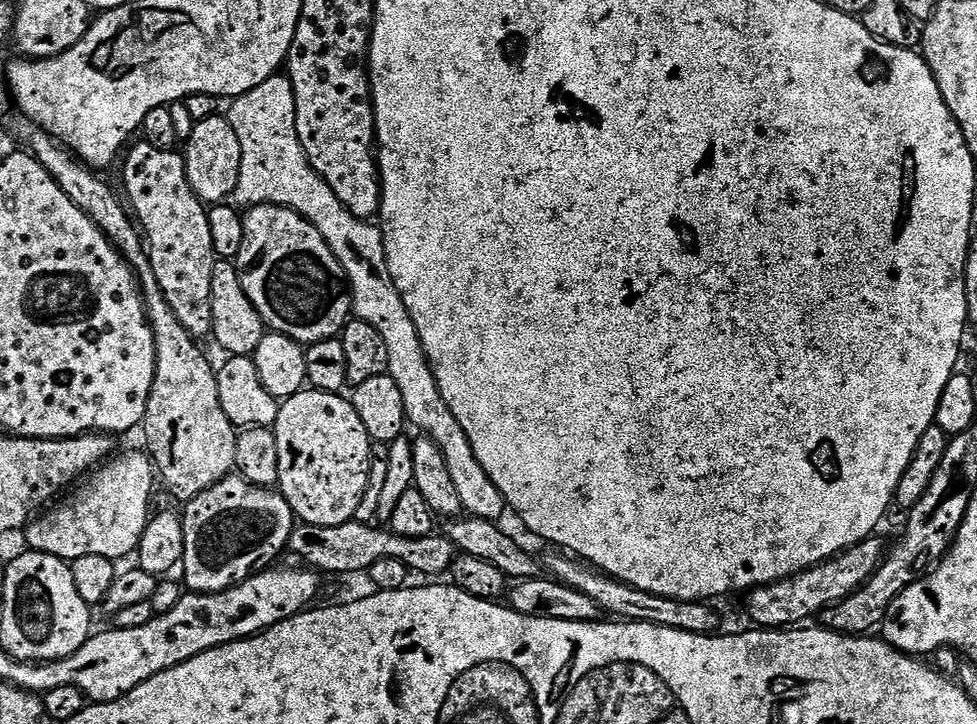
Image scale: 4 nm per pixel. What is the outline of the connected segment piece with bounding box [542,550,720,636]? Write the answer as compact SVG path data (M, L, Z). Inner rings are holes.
M552 550L548 557L543 557L542 568L551 579L560 584L570 586L586 594L593 602L598 602L601 613L610 615L620 622L633 624L653 624L670 630L682 630L690 634L707 636L715 633L720 624L720 616L712 609L711 603L702 600L675 600L658 594L650 594L646 590L638 590L629 584L623 584L620 580L614 580L611 576L582 563L579 559L568 554L561 554ZM560 555L560 556L559 556Z

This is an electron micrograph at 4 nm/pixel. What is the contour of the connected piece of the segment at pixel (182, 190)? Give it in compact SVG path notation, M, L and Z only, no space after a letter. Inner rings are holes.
M136 143L123 157L124 188L128 191L127 203L139 227L146 233L148 259L152 262L154 278L158 278L166 302L170 302L170 308L178 314L178 322L186 326L193 338L207 337L212 331L210 282L218 259L214 238L210 238L208 208L194 194L184 157L179 151L158 150L158 146Z

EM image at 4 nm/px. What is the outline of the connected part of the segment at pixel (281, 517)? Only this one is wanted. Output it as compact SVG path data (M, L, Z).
M238 474L202 490L183 505L185 550L182 584L190 592L221 592L275 565L298 518L279 490L259 488Z

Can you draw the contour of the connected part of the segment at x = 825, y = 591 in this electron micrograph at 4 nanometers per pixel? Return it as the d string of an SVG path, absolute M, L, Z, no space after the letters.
M868 537L867 540L837 556L824 560L813 568L782 578L778 582L764 584L761 588L749 588L746 599L748 599L748 616L756 623L753 625L764 630L800 626L811 621L808 620L811 616L819 617L828 607L845 600L850 593L856 592L868 581L880 567L888 544L878 537Z

